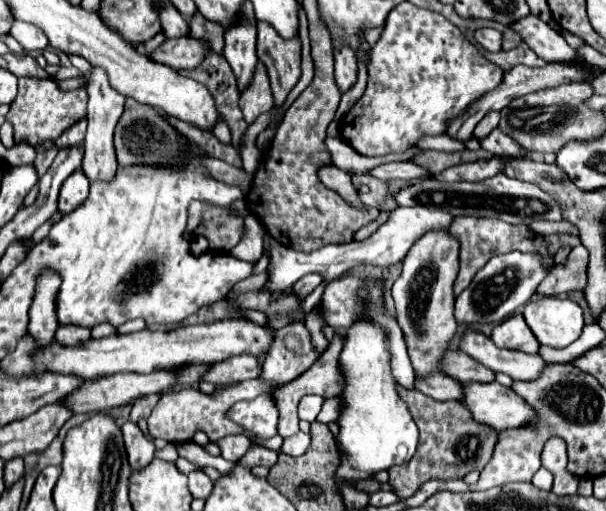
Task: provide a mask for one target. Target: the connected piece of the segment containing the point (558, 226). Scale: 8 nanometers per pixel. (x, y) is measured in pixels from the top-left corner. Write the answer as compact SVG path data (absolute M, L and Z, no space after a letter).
M536 219L532 221L532 231L540 235L550 235L556 231L572 231L576 235L576 227L570 227L566 221L546 221L546 219Z

